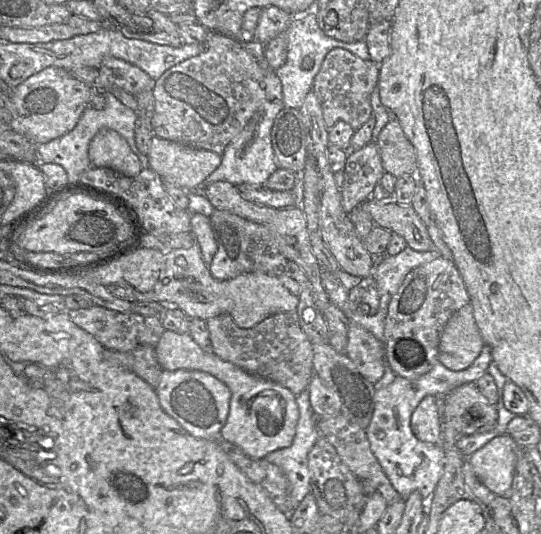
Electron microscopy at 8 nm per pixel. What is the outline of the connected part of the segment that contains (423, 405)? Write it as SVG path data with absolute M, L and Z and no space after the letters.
M428 395L422 399L412 414L411 429L416 438L423 442L441 443L438 398Z

